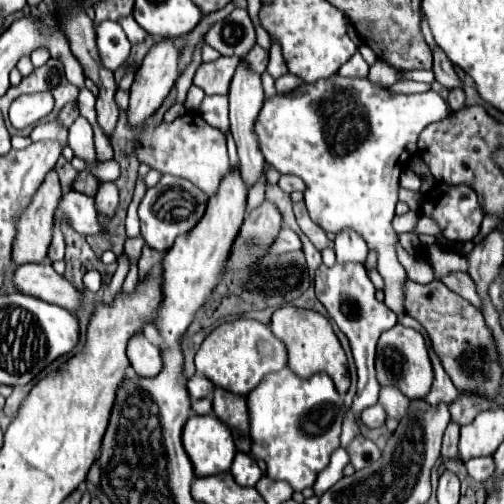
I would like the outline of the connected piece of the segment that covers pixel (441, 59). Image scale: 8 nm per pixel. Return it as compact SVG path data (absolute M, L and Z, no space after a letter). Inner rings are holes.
M435 47L433 49L433 73L435 73L435 79L447 87L447 89L453 89L453 87L463 87L461 79L457 77L455 73L455 67L449 59L445 59L445 53L441 47Z

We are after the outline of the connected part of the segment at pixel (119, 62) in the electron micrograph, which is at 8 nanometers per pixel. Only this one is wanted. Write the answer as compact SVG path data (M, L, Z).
M105 21L105 23L97 25L95 31L97 31L97 47L99 47L101 63L107 69L117 71L129 59L131 43L129 43L127 35L123 33L121 25L113 23L113 21Z

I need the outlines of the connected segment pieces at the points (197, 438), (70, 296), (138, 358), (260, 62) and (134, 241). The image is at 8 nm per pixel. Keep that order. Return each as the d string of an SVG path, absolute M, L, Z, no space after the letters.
M191 415L183 427L181 439L193 463L195 477L229 471L235 445L231 431L215 415Z
M25 263L17 267L13 273L13 285L25 295L43 299L69 311L77 309L81 303L79 291L65 277L57 275L49 263Z
M135 335L127 347L127 357L131 361L133 371L139 377L153 377L161 371L163 361L157 347L153 347L145 335Z
M255 45L249 53L247 53L247 57L245 57L245 67L249 67L251 71L255 71L257 75L261 75L263 71L265 71L265 67L267 67L267 59L269 59L269 55L267 55L267 51L265 49L261 49L259 45Z
M141 235L126 240L124 244L124 252L127 255L130 264L138 261L144 246L145 242Z

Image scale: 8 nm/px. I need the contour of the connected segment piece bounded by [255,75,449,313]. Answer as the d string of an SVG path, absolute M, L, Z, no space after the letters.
M333 75L329 79L321 79L317 83L305 83L303 87L295 89L293 93L287 93L287 95L277 95L277 97L271 97L271 99L265 99L263 103L263 109L259 113L259 119L257 119L257 125L255 125L255 131L257 131L257 137L259 137L259 145L261 145L261 151L263 151L263 157L269 165L273 165L279 173L283 175L297 175L301 177L305 183L307 183L307 191L305 191L305 205L309 209L309 215L311 219L323 227L327 233L341 233L345 229L351 229L351 231L357 231L357 235L361 235L369 247L369 251L375 251L377 253L377 271L381 273L381 277L385 279L385 305L395 311L395 313L403 313L403 283L407 279L407 273L405 269L401 267L401 263L397 261L397 233L393 231L393 217L395 217L395 203L397 203L397 191L399 191L399 175L403 171L403 163L401 159L411 159L415 153L417 153L417 141L419 141L419 133L433 121L441 121L449 115L449 107L447 103L441 99L441 95L437 95L435 91L425 91L425 93L417 93L417 95L391 95L385 87L381 85L373 85L369 79L351 79L351 77L339 77L339 75Z

